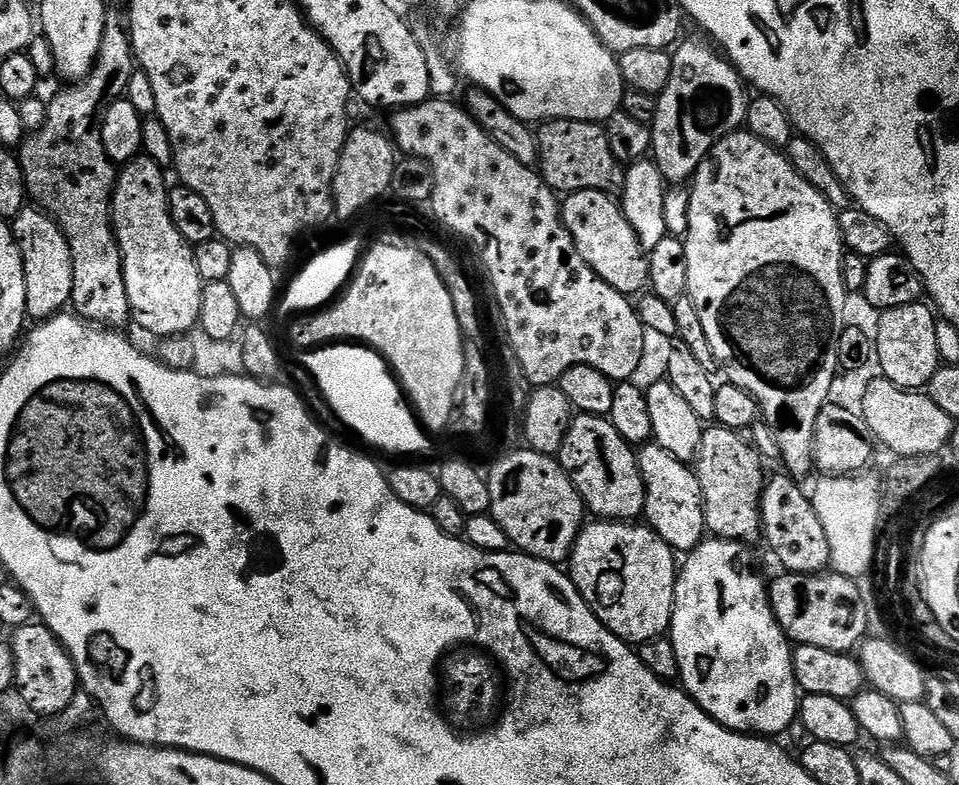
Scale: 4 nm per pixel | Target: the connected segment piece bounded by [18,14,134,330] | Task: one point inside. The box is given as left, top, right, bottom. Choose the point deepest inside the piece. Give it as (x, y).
(66, 169)

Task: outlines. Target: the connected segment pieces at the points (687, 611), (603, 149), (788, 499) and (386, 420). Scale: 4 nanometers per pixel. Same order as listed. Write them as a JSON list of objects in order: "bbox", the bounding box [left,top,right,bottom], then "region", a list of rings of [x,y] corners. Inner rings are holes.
[{"bbox":[670,538,801,738],"region":[[[719,538],[705,539],[704,543],[697,546],[694,551],[687,553],[688,560],[679,565],[676,577],[676,597],[674,598],[674,610],[672,611],[672,626],[670,629],[670,639],[674,646],[674,654],[678,654],[678,670],[680,671],[679,683],[685,692],[691,696],[710,718],[714,718],[724,728],[729,728],[732,732],[743,732],[745,734],[755,734],[765,738],[779,737],[779,732],[787,730],[791,724],[795,725],[798,720],[798,709],[800,706],[801,693],[796,686],[794,678],[794,666],[792,665],[793,645],[787,636],[784,635],[780,624],[776,620],[776,615],[772,609],[772,600],[768,597],[769,585],[764,584],[764,580],[748,565],[748,552],[743,543],[738,540],[721,540]]]},{"bbox":[538,120,625,194],"region":[[[553,120],[538,136],[538,171],[560,194],[578,190],[598,190],[616,194],[624,186],[625,165],[614,158],[607,131],[590,120]]]},{"bbox":[760,474,831,574],"region":[[[779,474],[767,481],[764,486],[764,493],[760,498],[760,519],[762,521],[763,539],[768,539],[770,547],[776,551],[776,556],[780,559],[781,569],[792,574],[819,574],[831,565],[830,543],[827,542],[826,532],[822,522],[819,521],[818,514],[812,505],[811,495],[799,488],[797,481],[787,474]]]},{"bbox":[303,342,429,452],"region":[[[336,342],[303,353],[304,368],[312,376],[332,376],[328,388],[336,392],[340,408],[336,416],[344,420],[364,440],[385,448],[388,452],[424,452],[428,448],[429,433],[422,427],[415,411],[410,407],[399,383],[393,382],[394,372],[379,352],[356,342]],[[392,383],[389,388],[380,384]]]}]

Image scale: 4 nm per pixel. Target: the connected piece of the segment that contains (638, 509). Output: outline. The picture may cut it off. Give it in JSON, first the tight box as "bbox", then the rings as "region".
{"bbox":[558,415,646,522],"region":[[[577,415],[568,425],[568,434],[562,442],[558,459],[568,477],[572,479],[573,486],[578,490],[585,509],[593,517],[625,522],[632,522],[643,517],[646,490],[640,473],[640,461],[633,445],[628,444],[622,438],[622,434],[618,434],[618,430],[614,430],[611,420],[603,416]]]}

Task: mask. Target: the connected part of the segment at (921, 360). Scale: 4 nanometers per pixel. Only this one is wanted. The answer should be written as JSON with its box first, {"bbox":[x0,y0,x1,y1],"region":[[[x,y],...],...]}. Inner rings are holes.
{"bbox":[874,302,942,389],"region":[[[917,302],[881,311],[878,318],[880,321],[874,331],[874,356],[878,364],[880,360],[882,376],[901,389],[923,389],[942,364],[938,354],[937,313],[927,303]]]}

